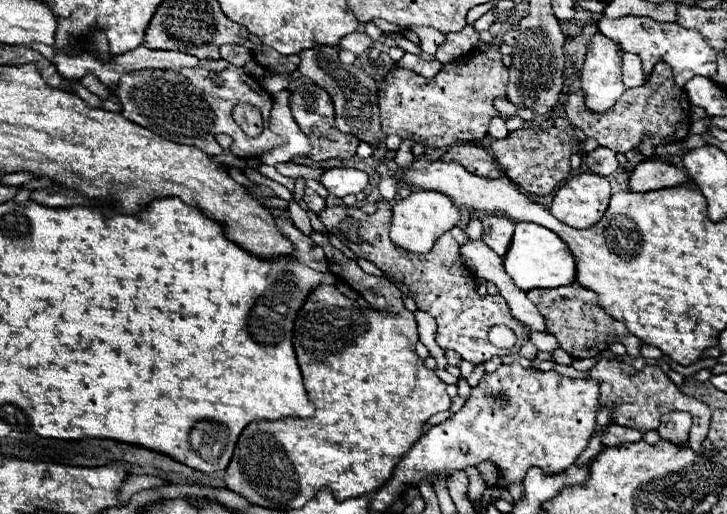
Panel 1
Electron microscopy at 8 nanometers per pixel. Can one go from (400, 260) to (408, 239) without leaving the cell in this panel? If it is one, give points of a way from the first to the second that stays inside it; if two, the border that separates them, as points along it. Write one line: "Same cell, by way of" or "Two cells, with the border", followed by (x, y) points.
Two cells, with the border (392, 205), (393, 216), (390, 222), (390, 238), (401, 249), (411, 251), (411, 253), (428, 253), (441, 238), (441, 235), (449, 232)

